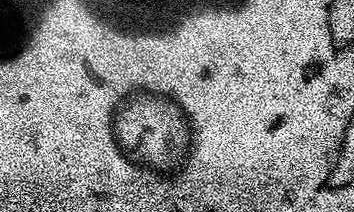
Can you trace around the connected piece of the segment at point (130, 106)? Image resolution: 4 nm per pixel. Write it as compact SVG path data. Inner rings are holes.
M163 96L129 97L114 115L114 129L116 140L125 154L160 172L181 161L190 141L188 123L180 113L180 107Z

